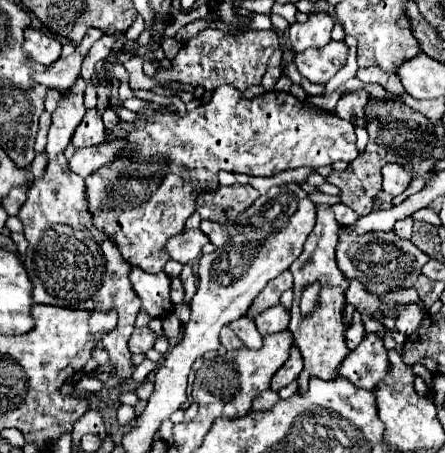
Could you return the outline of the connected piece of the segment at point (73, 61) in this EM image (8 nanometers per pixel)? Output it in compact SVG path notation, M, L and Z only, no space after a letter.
M91 27L91 29L85 33L83 41L75 47L75 51L73 51L69 57L61 57L61 59L55 61L55 65L51 65L45 73L35 73L33 79L35 79L37 83L47 85L49 89L57 89L57 91L71 87L71 85L77 81L77 77L81 75L81 63L83 63L83 59L87 57L89 49L91 49L93 43L99 41L101 37L103 37L103 31Z

